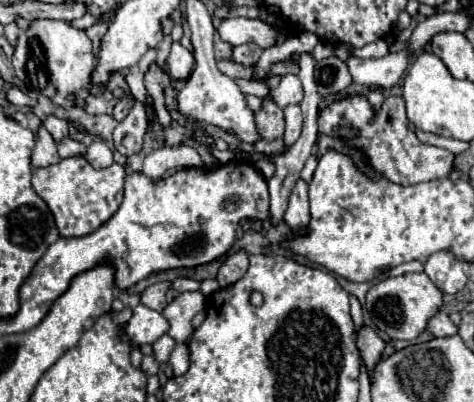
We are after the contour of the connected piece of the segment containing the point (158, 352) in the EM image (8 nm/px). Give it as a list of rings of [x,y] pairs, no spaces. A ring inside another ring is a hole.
[[[164,334],[164,336],[160,336],[154,344],[152,344],[152,350],[154,350],[154,358],[158,360],[158,362],[168,362],[168,358],[170,358],[170,352],[172,352],[172,348],[176,346],[176,342],[168,336],[168,334]]]

